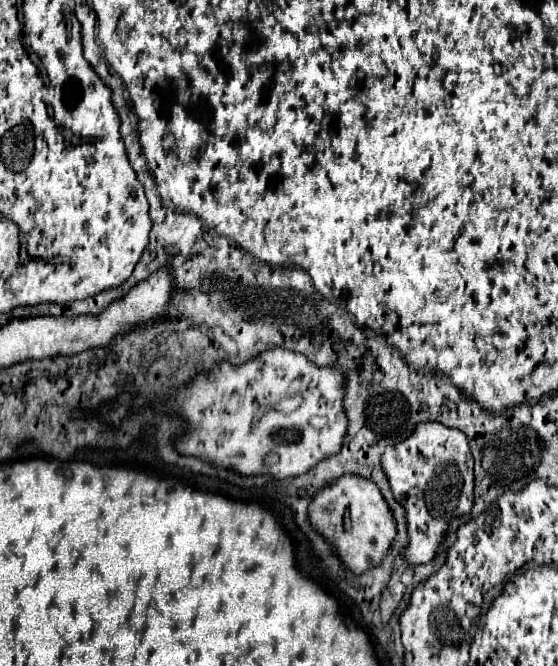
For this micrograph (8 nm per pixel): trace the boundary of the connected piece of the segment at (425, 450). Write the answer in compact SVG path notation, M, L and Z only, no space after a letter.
M419 422L409 438L403 442L389 446L381 454L381 466L387 476L389 488L395 496L395 500L405 508L407 516L407 530L409 530L409 544L405 546L401 558L407 564L423 564L429 562L435 556L435 550L439 544L443 544L443 534L449 528L449 520L453 516L469 514L473 506L473 456L469 448L469 440L461 430L453 430L443 426L441 422Z

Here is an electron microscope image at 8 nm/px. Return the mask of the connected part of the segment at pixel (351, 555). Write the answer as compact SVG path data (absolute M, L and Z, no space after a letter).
M341 474L335 482L321 486L309 504L309 522L353 574L377 566L395 538L395 518L379 488L357 474Z

